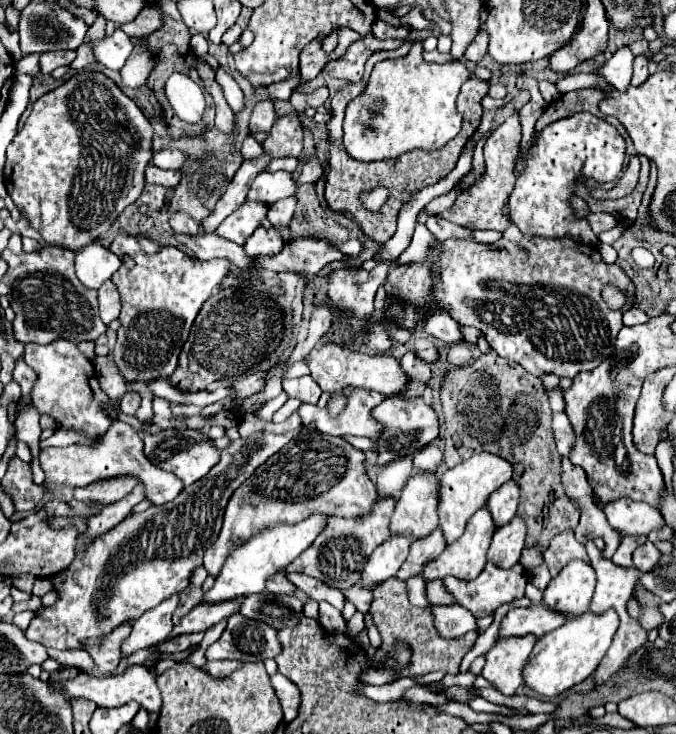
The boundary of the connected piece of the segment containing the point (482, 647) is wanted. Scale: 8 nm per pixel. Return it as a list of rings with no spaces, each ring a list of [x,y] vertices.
[[[524,597],[524,599],[514,601],[514,603],[503,605],[494,612],[494,619],[490,627],[486,631],[482,632],[482,635],[478,637],[478,641],[476,641],[476,645],[474,645],[474,647],[472,647],[472,649],[464,655],[462,665],[460,665],[460,671],[462,671],[462,673],[468,673],[468,671],[470,671],[470,665],[474,663],[474,659],[476,659],[476,657],[480,657],[480,655],[486,655],[486,653],[488,653],[488,649],[495,645],[497,642],[501,620],[510,608],[526,607],[526,605],[530,605],[530,601]]]

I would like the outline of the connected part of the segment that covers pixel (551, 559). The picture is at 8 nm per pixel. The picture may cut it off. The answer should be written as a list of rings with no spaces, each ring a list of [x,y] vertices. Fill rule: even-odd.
[[[566,529],[564,533],[558,533],[556,537],[552,537],[546,549],[546,563],[550,567],[552,577],[556,577],[560,569],[572,559],[588,559],[588,555],[584,551],[584,545],[580,545],[574,539],[574,531]]]

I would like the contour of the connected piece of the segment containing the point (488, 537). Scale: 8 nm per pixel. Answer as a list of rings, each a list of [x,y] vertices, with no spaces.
[[[482,507],[468,521],[464,535],[460,539],[456,539],[452,545],[448,545],[436,559],[432,559],[424,567],[424,579],[444,579],[448,575],[454,575],[456,579],[476,579],[488,561],[486,555],[488,555],[488,545],[492,541],[494,531],[496,531],[496,525],[492,521],[492,515],[488,513],[488,509]]]

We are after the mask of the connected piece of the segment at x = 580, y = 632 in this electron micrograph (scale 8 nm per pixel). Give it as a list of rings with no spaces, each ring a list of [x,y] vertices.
[[[608,609],[600,615],[588,611],[588,613],[582,613],[582,617],[568,619],[562,627],[544,635],[536,643],[532,657],[528,659],[528,663],[524,667],[524,685],[532,687],[534,691],[538,691],[546,697],[554,697],[554,695],[560,695],[562,691],[570,689],[572,685],[584,681],[600,665],[604,653],[608,651],[608,645],[612,643],[614,633],[616,633],[616,625],[620,625],[620,619],[616,617],[614,609]]]

